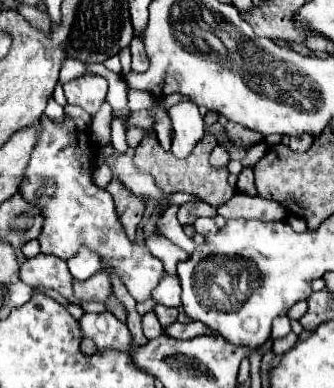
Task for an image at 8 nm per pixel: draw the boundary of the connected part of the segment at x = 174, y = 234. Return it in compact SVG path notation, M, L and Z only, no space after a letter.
M172 206L172 208L168 210L168 216L162 216L162 218L160 218L158 226L160 226L160 232L162 232L164 236L168 236L176 246L180 246L180 248L186 250L186 252L192 252L192 250L196 248L196 244L194 244L194 240L192 240L190 236L186 236L184 228L180 228L180 224L178 224L178 220L176 220L178 208L180 208L180 206Z

